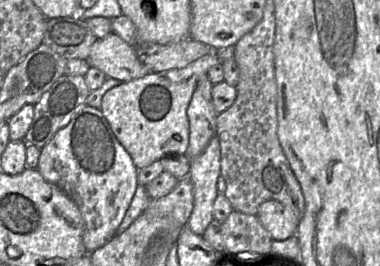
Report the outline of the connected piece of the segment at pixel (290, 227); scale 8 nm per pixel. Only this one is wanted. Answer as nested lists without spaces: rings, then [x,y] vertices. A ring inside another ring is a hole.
[[[274,199],[260,204],[256,216],[272,240],[277,241],[286,240],[294,235],[299,224],[292,210]]]

